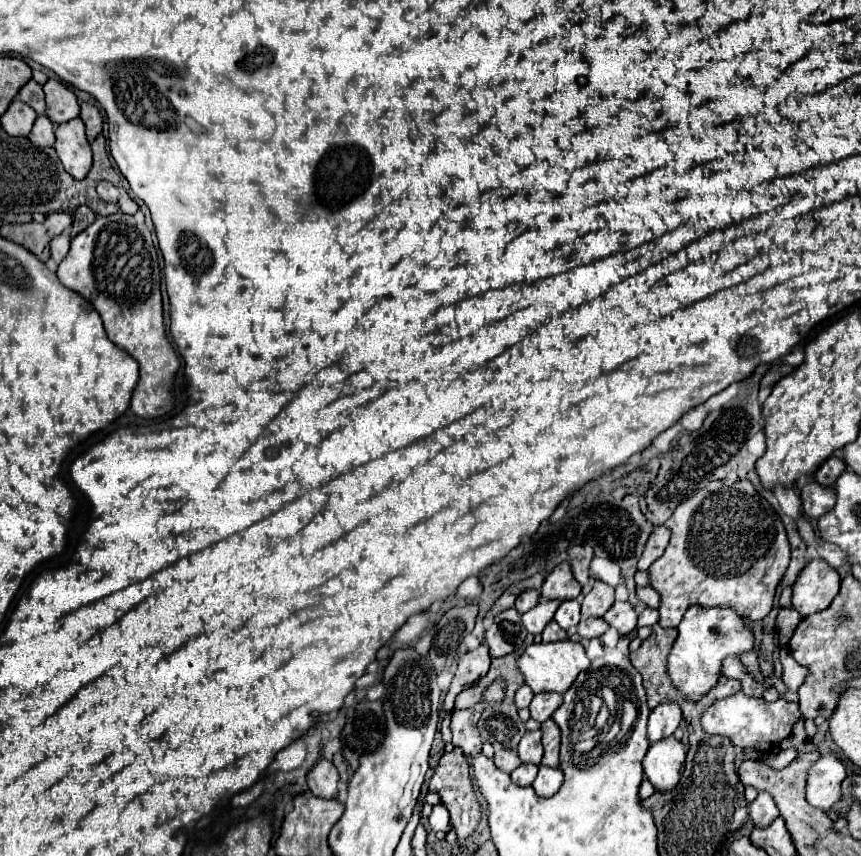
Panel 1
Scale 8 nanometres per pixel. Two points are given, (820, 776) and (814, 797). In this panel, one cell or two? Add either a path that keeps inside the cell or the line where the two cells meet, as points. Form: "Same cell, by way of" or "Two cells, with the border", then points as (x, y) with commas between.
Same cell, by way of (815, 787)

